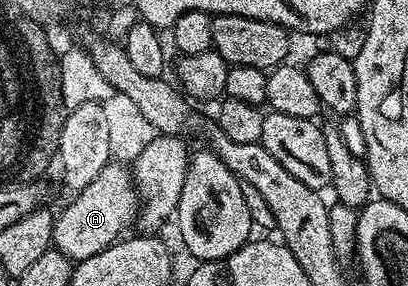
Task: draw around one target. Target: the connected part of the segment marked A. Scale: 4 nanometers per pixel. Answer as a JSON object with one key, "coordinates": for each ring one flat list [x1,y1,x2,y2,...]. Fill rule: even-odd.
{"coordinates":[[117,163,98,171,98,179,71,198,72,202,52,222,52,244,61,249,73,263,90,259,106,247,121,240,124,228,138,217,138,194,131,172]]}

